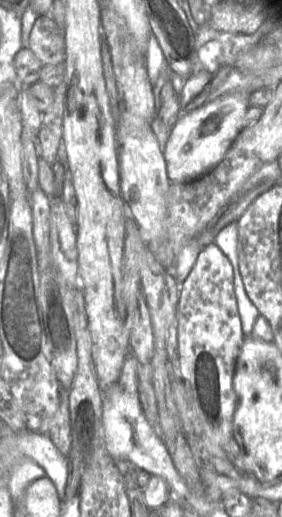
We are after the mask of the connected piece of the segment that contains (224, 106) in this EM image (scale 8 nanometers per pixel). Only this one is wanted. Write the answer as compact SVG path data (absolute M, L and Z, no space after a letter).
M229 93L206 102L203 106L184 112L172 128L163 156L171 182L195 180L216 167L227 154L242 130L242 122L249 108L247 93Z

